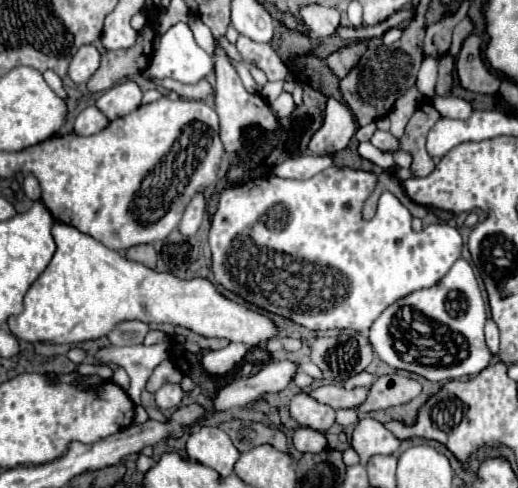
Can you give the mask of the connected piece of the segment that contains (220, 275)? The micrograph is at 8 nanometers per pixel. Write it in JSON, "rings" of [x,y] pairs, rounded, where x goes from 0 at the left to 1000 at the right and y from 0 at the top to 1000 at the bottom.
{"rings":[[[637,340],[625,352],[610,357],[606,365],[595,369],[560,369],[560,365],[537,365],[529,357],[510,361],[510,365],[494,365],[483,369],[467,381],[452,381],[452,385],[436,385],[425,398],[425,418],[417,439],[409,443],[409,463],[405,463],[405,508],[409,508],[409,553],[417,566],[417,578],[425,586],[432,586],[436,594],[448,594],[452,602],[467,607],[471,615],[510,631],[514,639],[525,643],[541,643],[552,648],[560,656],[568,656],[571,664],[591,668],[595,676],[637,676],[637,672],[676,672],[687,680],[703,680],[718,668],[718,660],[764,615],[780,611],[784,602],[811,594],[819,586],[834,586],[842,582],[865,553],[869,545],[888,529],[888,512],[892,512],[892,484],[880,467],[865,463],[865,459],[834,459],[830,467],[819,467],[815,475],[799,475],[792,455],[795,455],[795,439],[768,414],[768,406],[753,393],[741,393],[734,402],[734,422],[730,434],[718,451],[703,451],[699,447],[699,422],[707,414],[707,406],[718,398],[726,381],[726,361],[718,352],[699,352],[699,348],[676,348],[676,344],[649,344]]]}

